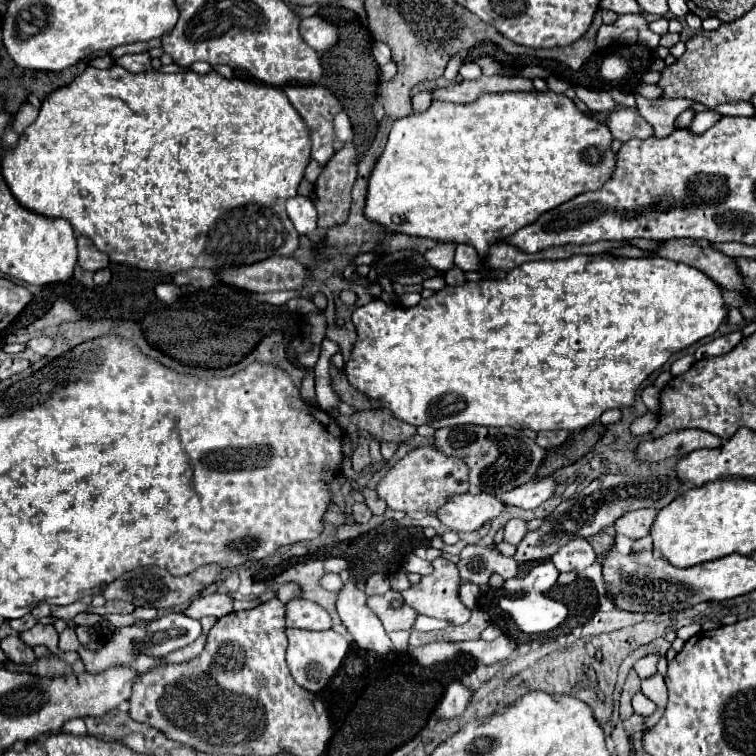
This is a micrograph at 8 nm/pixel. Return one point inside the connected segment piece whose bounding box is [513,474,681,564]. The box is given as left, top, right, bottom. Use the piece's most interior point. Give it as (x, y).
(608, 497)

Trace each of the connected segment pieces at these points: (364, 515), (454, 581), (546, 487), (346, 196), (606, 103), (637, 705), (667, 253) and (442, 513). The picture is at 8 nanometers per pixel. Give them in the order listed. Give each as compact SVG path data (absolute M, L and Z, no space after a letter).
M356 502L352 507L352 515L355 521L364 523L372 517L372 512L365 503Z
M443 556L433 560L433 572L429 576L423 576L419 584L403 592L403 599L417 612L451 624L465 624L471 616L471 610L459 600L457 564Z
M549 476L549 478L541 478L541 480L533 480L533 482L527 482L523 486L517 486L509 492L505 492L501 496L501 500L505 504L513 504L513 506L519 506L519 508L525 508L525 510L533 510L537 506L541 506L545 500L549 500L559 488L559 482Z
M345 144L323 166L315 182L315 206L319 212L319 228L333 228L343 224L349 216L351 188L357 178L359 154L353 144Z
M577 86L575 94L581 102L585 102L585 106L591 112L609 112L617 106L615 100L609 96L609 92L603 92L603 90L587 90L583 86Z
M637 692L637 694L633 696L631 704L633 704L633 710L635 710L639 716L649 716L649 714L655 712L655 704L653 704L647 696L643 696L641 692Z
M675 238L665 240L659 250L655 250L657 256L677 260L683 264L689 264L693 268L699 268L703 274L707 274L711 280L715 280L719 286L735 290L739 294L745 292L743 278L739 276L739 270L735 268L733 258L713 250L713 248L701 248L691 238Z
M459 494L451 496L437 512L437 518L455 532L479 530L485 522L497 518L505 504L493 494Z

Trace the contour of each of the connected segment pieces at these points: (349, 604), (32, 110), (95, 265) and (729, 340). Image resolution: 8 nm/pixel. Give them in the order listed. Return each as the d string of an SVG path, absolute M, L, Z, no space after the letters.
M349 582L339 592L337 612L341 622L347 626L353 642L367 652L387 654L393 650L393 642L383 630L381 620L367 608L367 594L357 582Z
M23 102L23 104L19 106L19 110L17 110L17 114L15 114L13 130L15 130L17 134L21 134L21 132L25 130L25 126L35 120L35 116L37 116L37 108L31 106L29 102Z
M77 236L77 246L79 246L79 266L83 270L103 270L109 266L109 256L99 252L95 248L95 244L91 240L87 240L87 236Z
M729 332L729 334L717 336L717 338L701 344L701 346L695 350L695 358L697 358L697 360L703 360L703 358L709 358L709 356L727 354L731 348L735 348L735 346L741 342L741 338L743 338L741 332Z

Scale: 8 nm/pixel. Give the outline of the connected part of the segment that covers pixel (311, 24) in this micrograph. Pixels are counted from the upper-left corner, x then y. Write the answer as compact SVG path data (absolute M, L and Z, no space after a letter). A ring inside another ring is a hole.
M309 16L301 20L301 36L303 40L315 48L317 52L327 52L331 46L337 44L339 36L337 36L337 26L327 22L321 16Z

